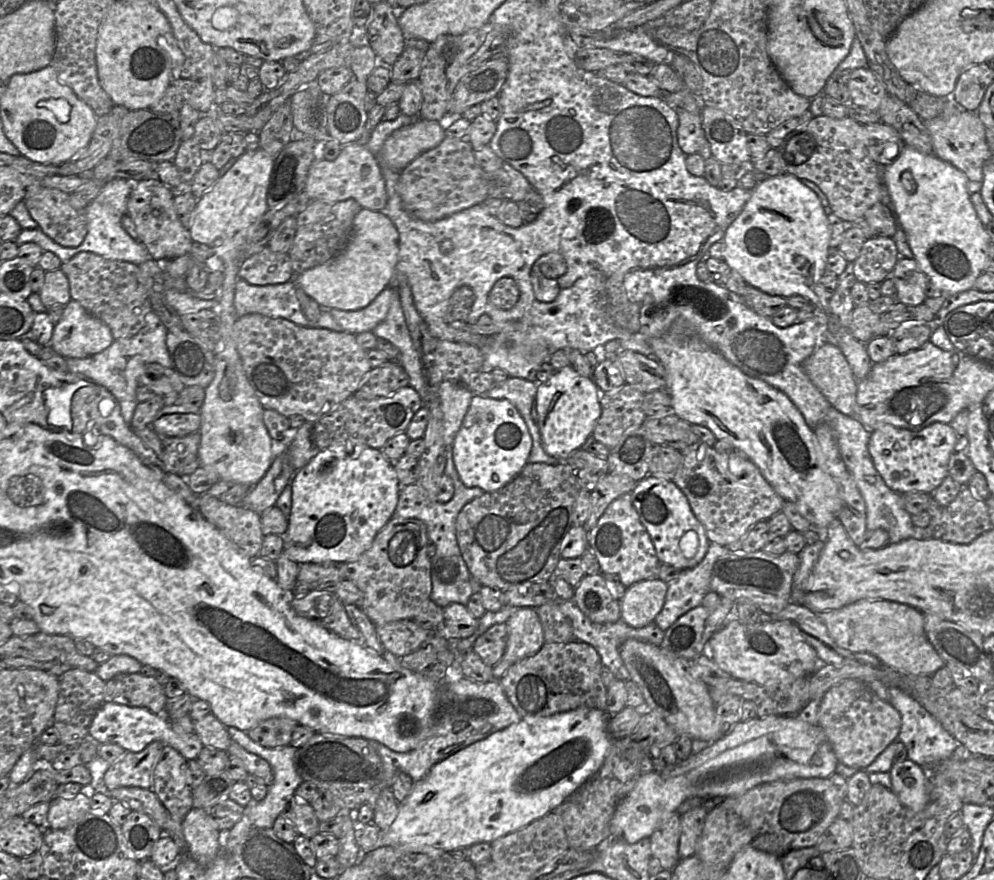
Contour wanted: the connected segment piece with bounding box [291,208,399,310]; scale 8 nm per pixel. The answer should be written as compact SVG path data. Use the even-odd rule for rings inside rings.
M362 208L353 220L352 237L346 248L326 263L295 275L293 280L320 306L358 310L369 305L395 279L399 233L381 211Z

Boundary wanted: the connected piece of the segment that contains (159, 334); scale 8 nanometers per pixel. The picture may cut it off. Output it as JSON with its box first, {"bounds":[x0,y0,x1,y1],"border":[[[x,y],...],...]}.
{"bounds":[65,311,172,424],"border":[[[151,311],[146,316],[144,327],[133,337],[116,339],[102,352],[86,358],[65,358],[68,371],[82,374],[108,389],[118,400],[124,421],[130,424],[139,403],[136,389],[145,366],[158,363],[166,368],[172,368],[172,360],[166,344],[167,333],[167,327],[158,315]]]}

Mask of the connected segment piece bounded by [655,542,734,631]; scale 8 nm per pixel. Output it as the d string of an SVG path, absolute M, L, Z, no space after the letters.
M710 542L703 560L696 566L681 570L679 576L668 584L664 605L655 618L656 625L666 631L680 616L701 605L703 597L710 591L710 581L715 563L732 552L728 547Z

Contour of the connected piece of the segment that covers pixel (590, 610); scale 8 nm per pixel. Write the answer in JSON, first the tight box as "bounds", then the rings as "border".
{"bounds":[574,573,621,623],"border":[[[602,573],[585,575],[575,587],[574,602],[594,623],[615,623],[621,619],[621,604],[607,586]]]}

